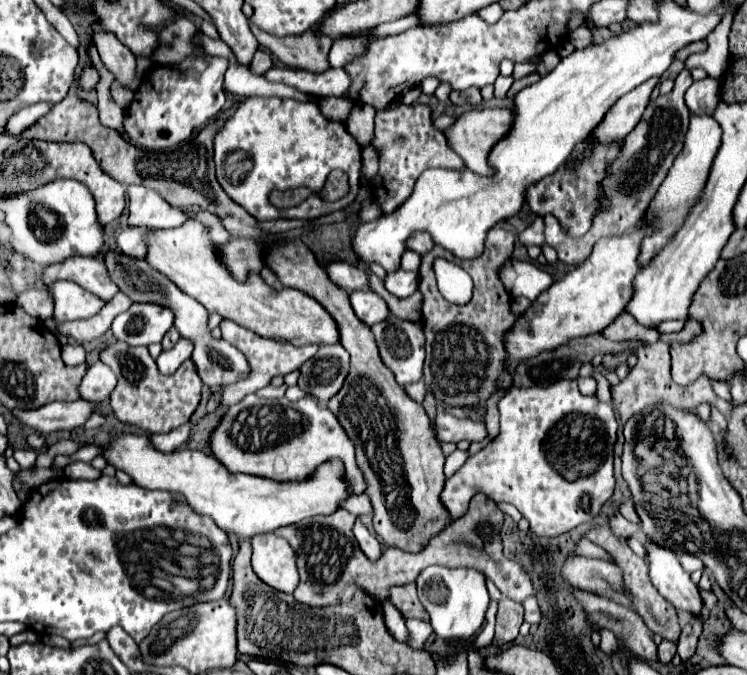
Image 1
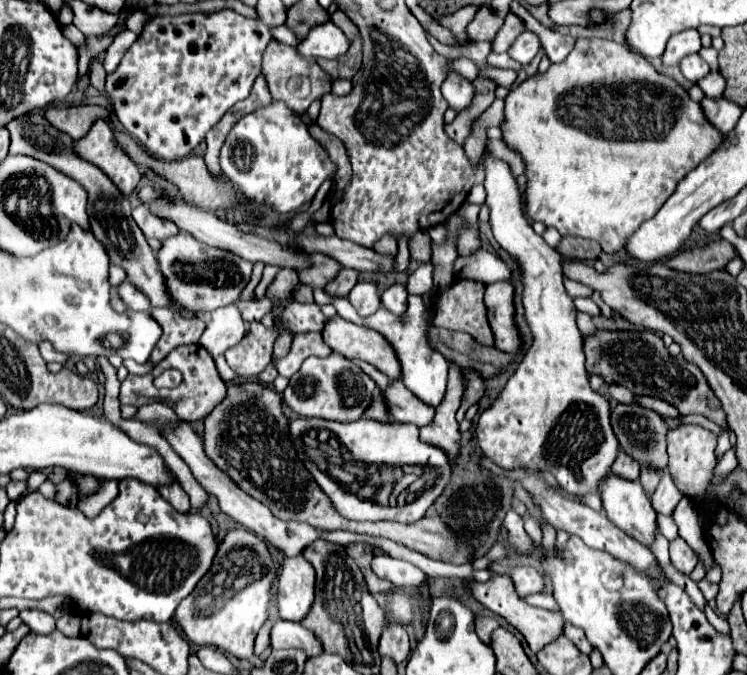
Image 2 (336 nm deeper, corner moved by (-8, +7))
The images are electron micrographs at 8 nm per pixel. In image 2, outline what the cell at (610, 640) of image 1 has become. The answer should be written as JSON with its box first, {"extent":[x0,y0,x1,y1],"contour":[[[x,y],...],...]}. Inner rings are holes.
{"extent":[526,591,558,611],"contour":[[[548,591],[548,593],[538,593],[538,595],[532,595],[532,597],[526,597],[526,601],[530,605],[536,605],[536,607],[542,607],[542,609],[552,609],[552,611],[558,611],[558,603],[554,601],[554,595]]]}

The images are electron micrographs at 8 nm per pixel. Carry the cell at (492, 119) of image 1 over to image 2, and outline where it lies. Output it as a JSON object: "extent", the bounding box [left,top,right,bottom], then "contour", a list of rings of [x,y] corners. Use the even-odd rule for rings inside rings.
{"extent":[500,37,722,253],"contour":[[[578,37],[576,47],[570,51],[570,55],[560,61],[550,65],[550,69],[546,73],[536,73],[534,77],[528,77],[522,85],[518,85],[516,89],[512,89],[508,93],[508,97],[504,99],[504,121],[500,125],[502,129],[502,141],[516,151],[526,169],[526,191],[524,191],[524,207],[526,207],[526,215],[532,221],[542,221],[546,227],[554,227],[560,235],[572,235],[572,237],[584,237],[584,239],[592,239],[596,243],[600,243],[604,253],[618,253],[624,247],[626,237],[630,237],[640,223],[644,223],[648,217],[652,217],[652,213],[656,213],[656,207],[662,205],[664,197],[668,197],[668,193],[672,193],[672,189],[676,189],[676,183],[690,171],[694,169],[700,161],[704,161],[704,157],[708,157],[708,153],[712,153],[720,143],[722,137],[720,133],[716,133],[716,127],[708,123],[708,119],[704,117],[700,103],[696,105],[696,101],[692,101],[688,97],[688,91],[684,91],[674,79],[658,73],[644,57],[626,51],[622,45],[608,41],[608,39],[586,39],[586,37]]]}

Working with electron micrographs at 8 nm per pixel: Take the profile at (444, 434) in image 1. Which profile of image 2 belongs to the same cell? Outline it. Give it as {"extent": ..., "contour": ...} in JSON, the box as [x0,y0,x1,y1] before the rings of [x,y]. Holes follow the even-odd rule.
{"extent":[384,381,434,427],"contour":[[[394,381],[386,391],[384,397],[388,407],[392,409],[392,419],[398,423],[412,423],[416,427],[430,425],[434,419],[434,407],[420,401],[410,389],[404,387],[402,381]]]}

